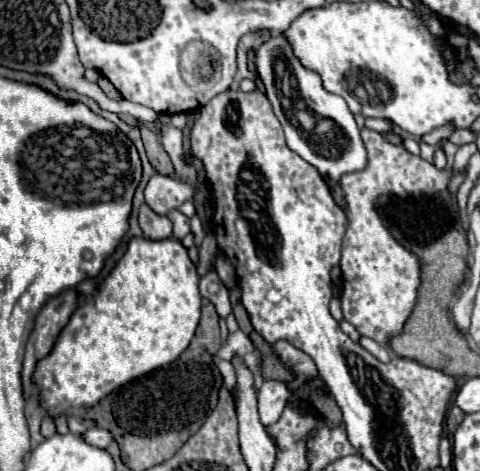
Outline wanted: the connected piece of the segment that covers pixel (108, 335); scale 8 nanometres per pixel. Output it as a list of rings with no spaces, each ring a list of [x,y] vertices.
[[[132,237],[122,259],[114,265],[110,275],[98,285],[96,295],[82,303],[70,317],[68,325],[62,329],[52,353],[38,361],[34,383],[42,389],[42,407],[56,417],[58,433],[68,433],[66,415],[76,407],[92,407],[102,397],[112,393],[112,389],[146,375],[154,369],[170,365],[180,357],[180,353],[190,345],[198,321],[202,297],[198,291],[196,265],[188,257],[188,249],[174,237],[168,239],[148,239]]]

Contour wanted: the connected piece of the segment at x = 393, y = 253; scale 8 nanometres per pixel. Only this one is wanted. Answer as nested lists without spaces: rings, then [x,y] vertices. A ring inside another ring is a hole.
[[[364,127],[362,139],[368,149],[368,167],[360,173],[348,173],[340,179],[348,205],[348,229],[344,235],[340,259],[344,281],[340,301],[344,319],[350,321],[360,331],[360,335],[386,345],[392,335],[398,335],[402,331],[402,325],[416,303],[416,289],[420,285],[420,263],[410,251],[394,241],[388,229],[384,229],[380,215],[374,209],[374,201],[378,195],[384,193],[392,193],[401,198],[440,193],[446,189],[452,175],[448,171],[438,171],[432,163],[408,153],[402,145],[392,145],[372,129]]]

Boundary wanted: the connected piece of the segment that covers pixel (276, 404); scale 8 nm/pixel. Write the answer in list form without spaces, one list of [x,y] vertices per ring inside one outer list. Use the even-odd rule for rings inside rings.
[[[264,381],[258,393],[258,413],[264,425],[272,425],[280,419],[286,401],[290,397],[288,387],[282,381]]]

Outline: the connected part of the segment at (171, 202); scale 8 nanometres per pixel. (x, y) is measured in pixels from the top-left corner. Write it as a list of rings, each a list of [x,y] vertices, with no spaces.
[[[154,173],[144,189],[146,203],[160,215],[166,215],[170,209],[176,209],[186,199],[194,197],[194,191],[190,185],[184,185],[176,181],[174,177]]]

